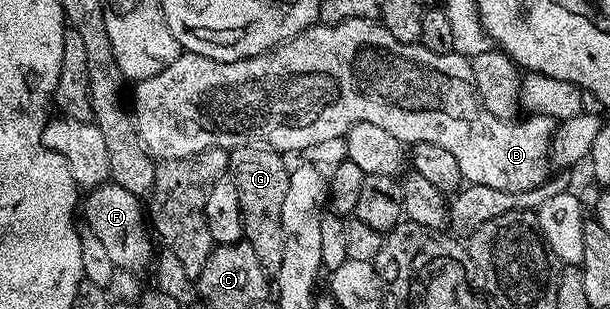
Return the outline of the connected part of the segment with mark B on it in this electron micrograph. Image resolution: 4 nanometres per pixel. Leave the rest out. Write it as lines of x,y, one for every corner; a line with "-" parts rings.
349,17
336,25
316,23
249,59
218,61
183,51
165,71
138,82
134,89
133,120
139,142
159,161
181,159
206,149
230,151
246,145
261,145
287,155
290,149
326,146
357,123
373,123
398,141
424,141
445,147
457,159
464,182
520,195
548,180
549,150
557,124
556,118
540,113
513,121
497,119
475,90
468,58
454,51
438,53
418,43
401,43
378,20
369,17

